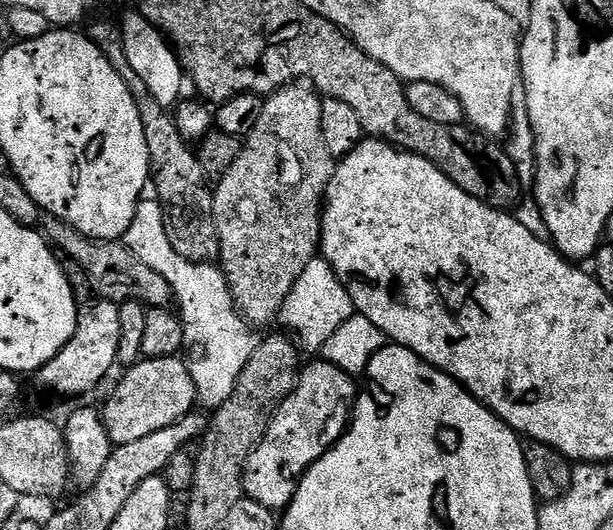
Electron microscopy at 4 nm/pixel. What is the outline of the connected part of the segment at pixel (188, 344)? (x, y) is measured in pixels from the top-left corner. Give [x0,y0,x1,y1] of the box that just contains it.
[126,202,258,412]

